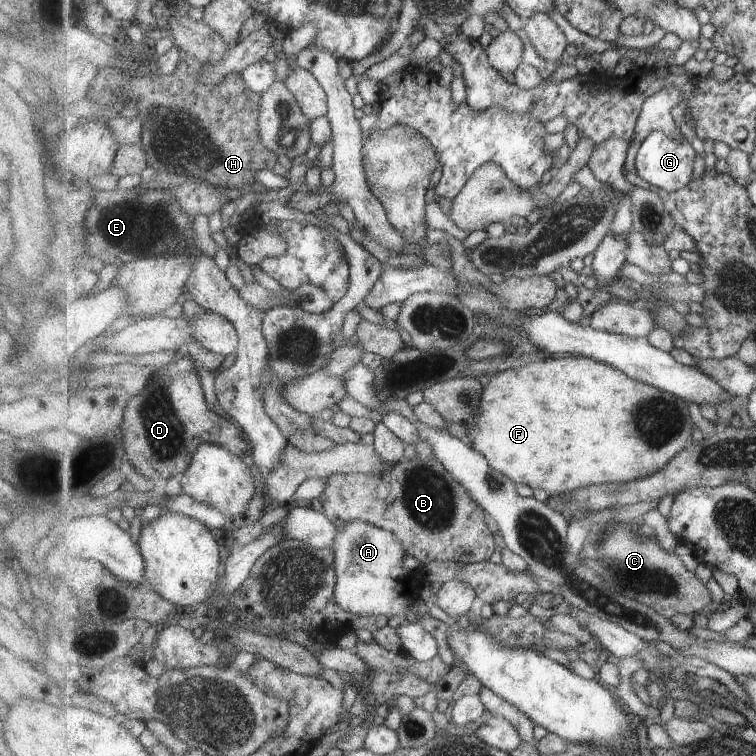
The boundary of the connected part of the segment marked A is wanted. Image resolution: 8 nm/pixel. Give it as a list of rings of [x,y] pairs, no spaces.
[[[355,520],[338,530],[332,549],[338,569],[334,597],[343,610],[362,617],[383,615],[393,618],[404,614],[403,624],[419,622],[419,614],[411,607],[421,599],[419,592],[426,577],[421,568],[409,571],[403,568],[403,559],[409,554],[393,532]]]

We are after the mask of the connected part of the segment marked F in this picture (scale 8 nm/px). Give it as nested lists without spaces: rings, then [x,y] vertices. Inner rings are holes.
[[[552,356],[541,362],[509,368],[497,376],[492,376],[484,388],[483,402],[481,402],[479,412],[477,412],[477,420],[466,425],[468,438],[473,448],[487,458],[491,468],[502,472],[516,483],[528,485],[532,490],[543,489],[548,495],[573,492],[579,488],[593,485],[617,485],[618,482],[635,482],[641,478],[649,478],[663,470],[677,454],[687,450],[687,446],[691,443],[693,430],[698,429],[689,416],[689,403],[686,400],[667,391],[659,390],[655,386],[639,382],[639,380],[635,380],[619,370],[618,367],[589,356]]]

